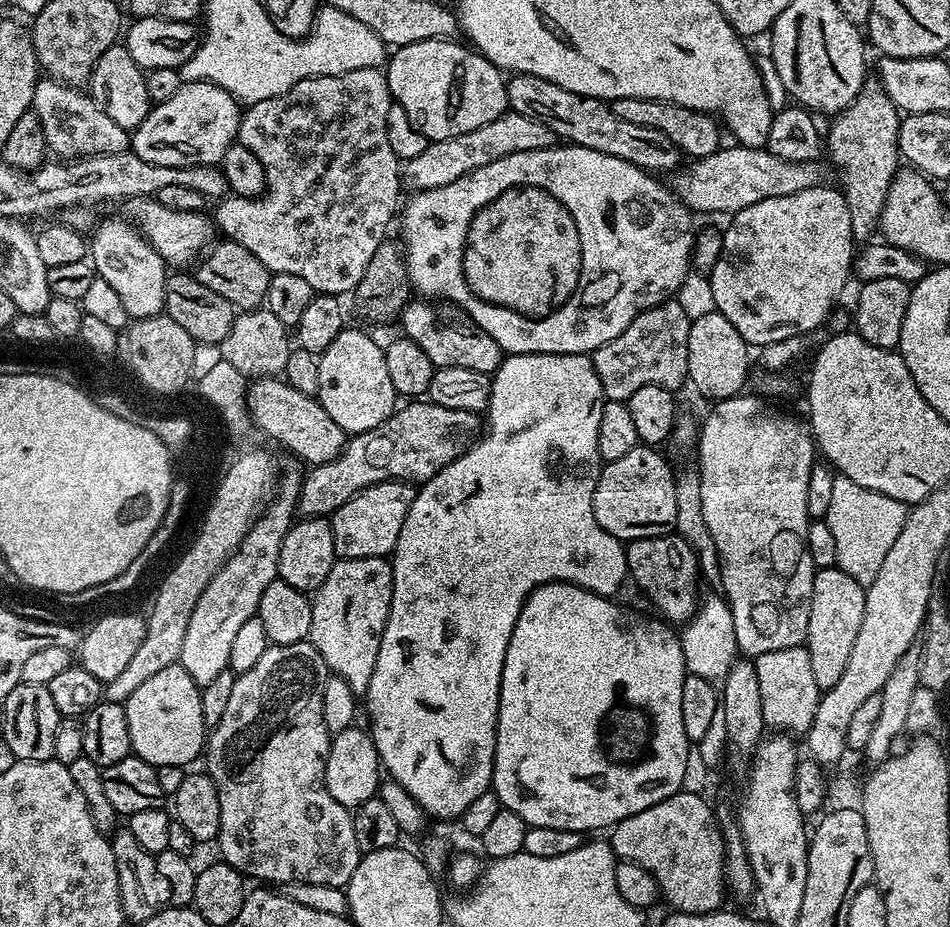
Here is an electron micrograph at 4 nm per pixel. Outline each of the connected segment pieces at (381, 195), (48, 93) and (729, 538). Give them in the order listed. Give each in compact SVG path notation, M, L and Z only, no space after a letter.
M363 68L362 70L350 70L346 74L334 74L333 76L315 76L298 82L286 94L278 94L274 98L266 98L257 104L247 105L243 109L240 118L240 135L238 142L262 162L262 170L266 170L268 187L263 196L249 199L247 202L232 202L236 204L220 204L216 208L214 224L217 229L224 231L223 235L229 240L238 242L262 262L268 271L275 274L298 274L298 278L310 282L313 293L325 296L343 297L351 293L352 289L362 282L362 274L366 274L366 266L370 266L370 257L374 250L389 235L388 227L393 227L394 217L401 203L402 193L402 164L396 159L394 150L390 150L390 138L388 137L388 119L390 118L390 106L394 103L390 94L387 75L380 68Z
M37 79L31 111L38 114L42 122L42 134L46 134L48 152L53 157L79 160L82 156L97 156L103 152L126 152L130 148L129 129L118 126L92 101L91 95L80 88L71 88L61 80Z
M739 394L724 399L717 399L708 417L698 428L698 445L700 444L700 468L698 467L699 480L701 482L702 515L709 527L710 536L714 538L717 546L717 554L720 559L722 595L732 607L734 614L734 634L736 635L737 649L745 657L755 658L762 654L770 654L770 650L786 650L790 646L801 646L808 639L808 627L810 626L810 606L808 599L812 597L812 587L817 569L810 558L810 546L808 545L808 526L810 517L806 510L806 482L810 480L810 470L814 463L814 441L809 429L803 423L800 424L792 416L784 412L775 412L768 408L769 401L759 395Z

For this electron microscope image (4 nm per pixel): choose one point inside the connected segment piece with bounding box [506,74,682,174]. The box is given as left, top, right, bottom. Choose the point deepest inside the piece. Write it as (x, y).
(586, 121)

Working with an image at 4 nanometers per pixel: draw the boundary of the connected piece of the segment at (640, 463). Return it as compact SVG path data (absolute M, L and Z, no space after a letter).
M638 446L630 450L622 458L607 461L601 467L600 477L594 490L594 518L598 518L598 526L606 530L611 536L617 536L622 542L654 538L669 535L675 529L677 513L677 499L675 488L677 477L672 474L672 468L659 456L657 449L652 446Z

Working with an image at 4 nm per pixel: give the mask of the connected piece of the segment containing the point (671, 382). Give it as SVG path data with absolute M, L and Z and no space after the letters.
M669 298L648 308L618 334L618 338L610 338L606 346L598 346L598 350L591 353L592 365L598 374L598 382L602 382L602 390L609 400L627 402L634 394L634 390L642 390L642 386L662 386L663 388L679 389L680 383L688 380L687 372L687 342L690 337L692 321L689 320L686 310L674 298Z

